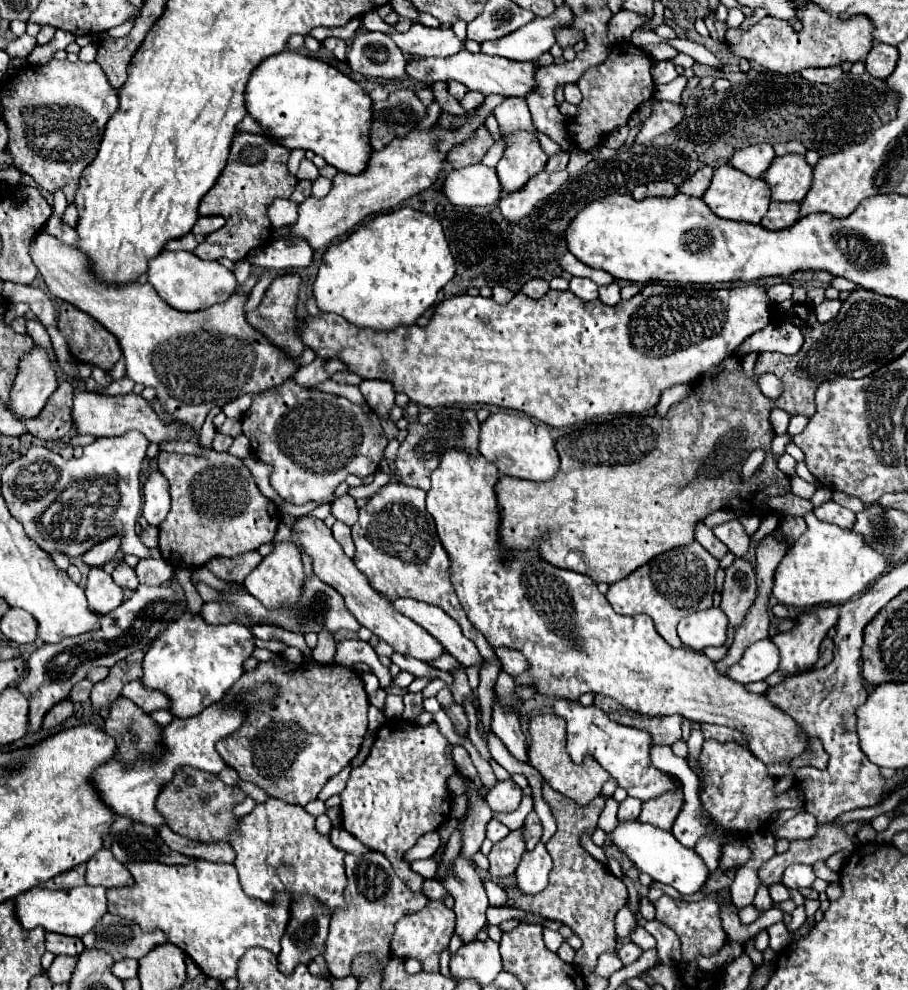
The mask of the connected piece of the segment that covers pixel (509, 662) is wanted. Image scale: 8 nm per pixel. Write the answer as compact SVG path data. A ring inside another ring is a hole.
M500 647L500 649L494 649L494 653L500 659L502 669L510 675L522 675L522 671L528 671L530 667L530 663L526 663L526 657L520 651L510 651L506 647Z

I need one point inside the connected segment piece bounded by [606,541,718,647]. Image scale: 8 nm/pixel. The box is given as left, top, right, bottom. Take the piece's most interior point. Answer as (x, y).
(672, 585)

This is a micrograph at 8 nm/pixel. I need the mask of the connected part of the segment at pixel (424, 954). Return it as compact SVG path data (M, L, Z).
M428 901L428 905L422 911L402 917L396 923L396 931L392 937L392 957L418 959L422 963L422 971L440 973L440 953L450 943L450 937L454 933L454 919L454 911L448 909L444 901Z

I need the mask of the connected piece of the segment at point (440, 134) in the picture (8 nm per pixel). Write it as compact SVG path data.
M488 95L484 105L480 107L480 113L472 121L468 121L464 127L460 127L458 131L444 131L444 129L434 125L432 129L412 131L410 135L406 135L402 139L394 139L382 151L374 151L368 159L366 169L358 175L350 175L350 173L340 171L332 179L330 193L324 199L308 197L298 207L298 221L294 225L278 229L274 237L276 239L288 239L288 241L290 239L306 239L310 243L310 247L314 251L318 251L318 249L330 245L334 239L350 233L370 213L382 213L382 211L398 207L402 201L406 201L408 197L428 189L436 181L436 177L442 169L442 163L446 159L446 153L454 145L470 139L474 129L484 125L484 119L488 117L488 113L496 105L500 105L504 99L508 99L508 97Z

